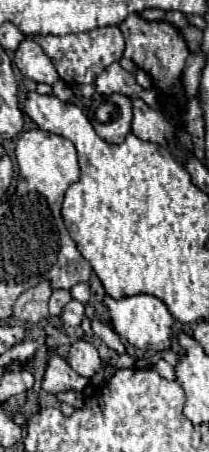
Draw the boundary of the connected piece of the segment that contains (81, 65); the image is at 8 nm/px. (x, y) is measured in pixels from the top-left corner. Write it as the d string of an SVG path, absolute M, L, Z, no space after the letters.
M116 25L84 31L84 33L68 33L68 35L32 35L32 39L44 49L44 53L54 63L58 77L66 85L78 85L78 83L94 83L96 75L106 69L110 63L120 61L124 53L124 37Z

